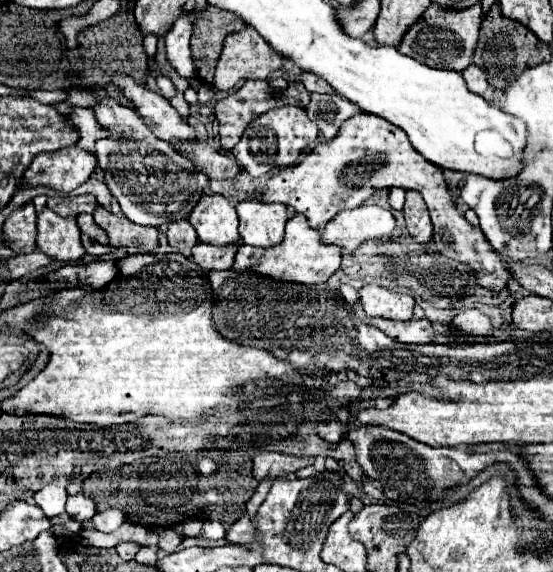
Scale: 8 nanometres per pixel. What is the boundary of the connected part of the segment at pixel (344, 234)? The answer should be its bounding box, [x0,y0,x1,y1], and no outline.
[322,206,394,256]

